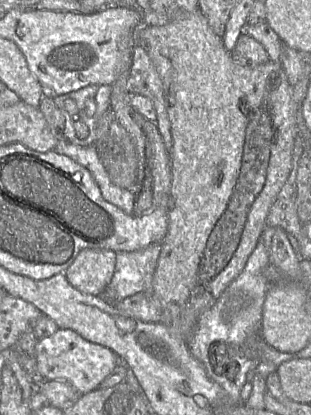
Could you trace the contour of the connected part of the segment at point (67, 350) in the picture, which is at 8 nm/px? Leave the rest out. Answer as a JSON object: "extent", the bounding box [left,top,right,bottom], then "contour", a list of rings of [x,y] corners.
{"extent":[35,328,119,394],"contour":[[[58,328],[51,336],[39,339],[35,351],[37,369],[45,380],[66,381],[81,394],[98,388],[119,362],[111,349],[88,341],[72,329]]]}

